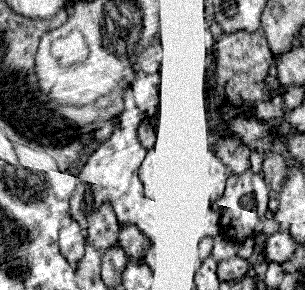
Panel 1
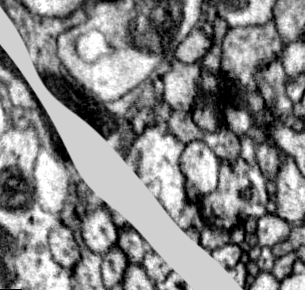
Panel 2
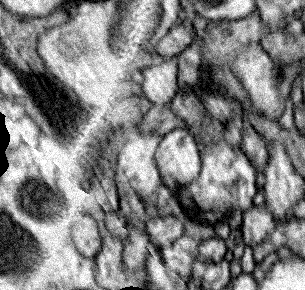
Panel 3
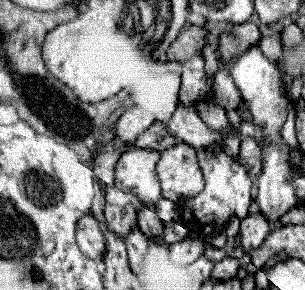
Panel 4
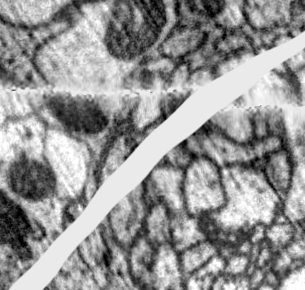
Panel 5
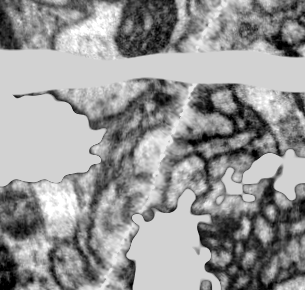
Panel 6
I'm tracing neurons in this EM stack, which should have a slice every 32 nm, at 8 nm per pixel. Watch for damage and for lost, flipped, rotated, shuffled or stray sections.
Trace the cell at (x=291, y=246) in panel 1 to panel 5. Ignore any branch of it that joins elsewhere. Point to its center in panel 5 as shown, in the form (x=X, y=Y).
(x=279, y=235)

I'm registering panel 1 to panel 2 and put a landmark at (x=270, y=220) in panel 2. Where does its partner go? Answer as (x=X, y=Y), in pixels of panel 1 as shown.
(x=282, y=233)

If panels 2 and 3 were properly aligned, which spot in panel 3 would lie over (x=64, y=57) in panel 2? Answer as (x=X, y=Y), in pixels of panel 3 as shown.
(x=45, y=54)

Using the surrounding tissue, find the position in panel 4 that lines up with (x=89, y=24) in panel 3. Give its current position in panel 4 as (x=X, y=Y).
(x=97, y=19)

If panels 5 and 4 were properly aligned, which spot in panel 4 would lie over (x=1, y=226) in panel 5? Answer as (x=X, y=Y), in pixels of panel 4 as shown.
(x=13, y=242)

